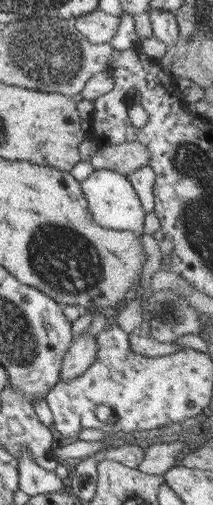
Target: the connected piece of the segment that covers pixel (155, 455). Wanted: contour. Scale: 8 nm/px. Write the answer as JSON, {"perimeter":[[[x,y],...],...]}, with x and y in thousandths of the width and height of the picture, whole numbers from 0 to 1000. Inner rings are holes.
{"perimeter":[[[704,877],[681,887],[676,909],[643,923],[643,933],[695,941],[761,941],[822,919],[822,901],[850,879],[812,877]]]}

